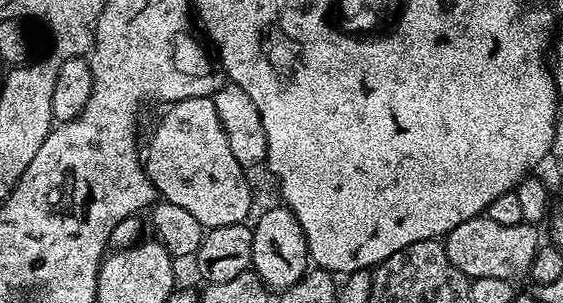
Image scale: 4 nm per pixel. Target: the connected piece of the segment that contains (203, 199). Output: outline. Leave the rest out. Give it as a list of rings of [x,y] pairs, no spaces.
[[[193,97],[173,102],[167,108],[170,110],[159,119],[150,137],[150,146],[144,149],[146,176],[154,184],[157,196],[163,201],[184,207],[202,225],[203,230],[243,224],[254,201],[250,194],[250,181],[246,178],[247,170],[236,161],[228,147],[228,135],[221,126],[224,117],[218,114],[214,103],[214,97]]]

